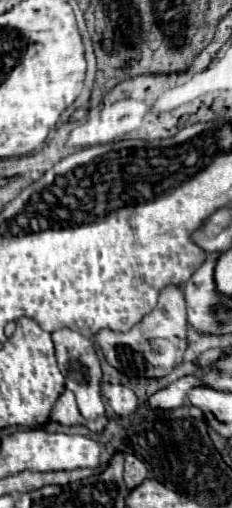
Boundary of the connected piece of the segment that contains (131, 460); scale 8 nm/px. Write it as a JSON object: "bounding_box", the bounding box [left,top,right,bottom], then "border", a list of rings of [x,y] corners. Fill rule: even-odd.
{"bounding_box":[124,455,148,491],"border":[[[126,455],[124,461],[124,481],[128,491],[136,489],[144,479],[148,479],[148,469],[144,467],[144,463],[140,459],[136,459],[134,455]]]}

